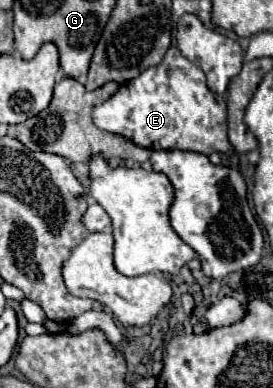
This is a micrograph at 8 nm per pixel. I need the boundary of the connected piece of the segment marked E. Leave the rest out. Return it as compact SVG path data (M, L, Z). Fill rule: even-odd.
M177 47L167 51L161 65L123 83L115 95L97 105L93 109L93 121L99 129L123 135L147 149L183 149L203 155L231 151L225 101L219 95L213 97L205 85L205 73L201 67L185 59Z

